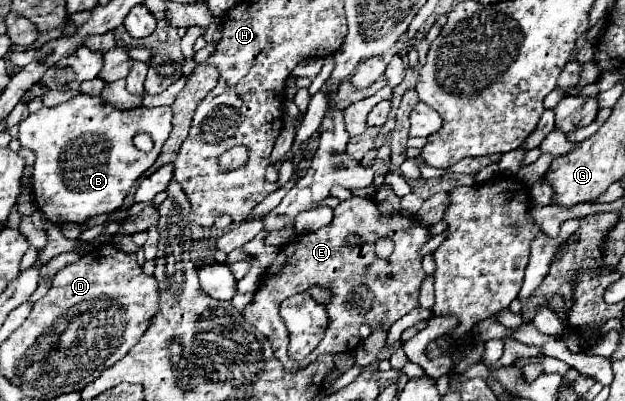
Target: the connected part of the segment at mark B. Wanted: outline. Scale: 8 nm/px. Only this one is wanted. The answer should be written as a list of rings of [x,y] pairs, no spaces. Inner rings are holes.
[[[79,94],[51,108],[43,106],[39,112],[29,114],[19,122],[17,140],[35,154],[31,180],[37,208],[53,224],[83,224],[93,216],[111,214],[121,208],[135,180],[153,166],[169,132],[171,106],[117,110],[99,96],[87,94]],[[137,132],[147,132],[153,138],[155,148],[151,152],[137,150],[133,144]]]

